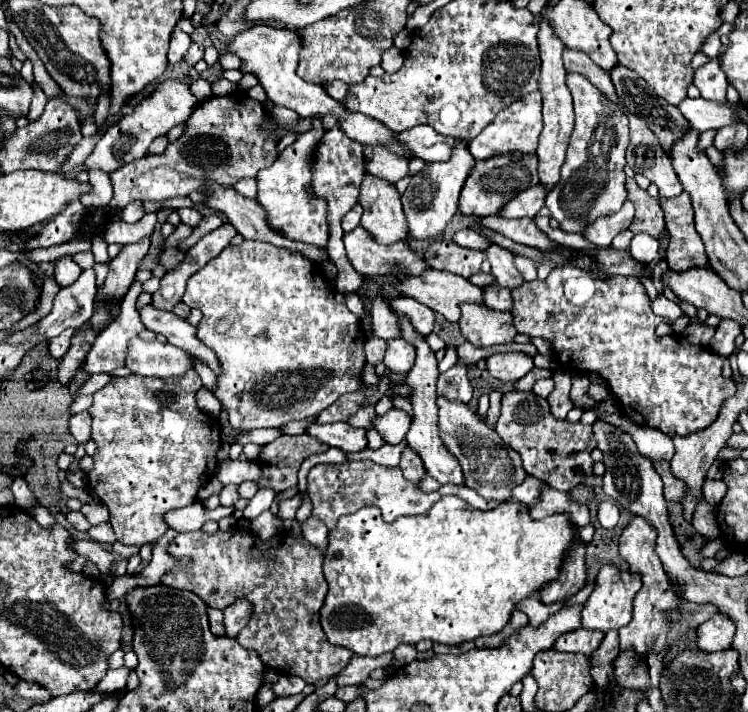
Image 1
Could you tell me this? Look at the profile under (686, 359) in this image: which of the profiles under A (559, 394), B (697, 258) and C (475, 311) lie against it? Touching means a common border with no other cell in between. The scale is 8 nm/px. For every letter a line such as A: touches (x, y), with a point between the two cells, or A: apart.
A: touches (564, 370)
B: apart
C: touches (513, 322)

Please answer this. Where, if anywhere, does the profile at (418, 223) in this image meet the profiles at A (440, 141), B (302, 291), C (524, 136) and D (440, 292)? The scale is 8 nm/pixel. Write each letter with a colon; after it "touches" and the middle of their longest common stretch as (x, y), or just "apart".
A: touches (446, 159)
B: apart
C: touches (470, 153)
D: apart

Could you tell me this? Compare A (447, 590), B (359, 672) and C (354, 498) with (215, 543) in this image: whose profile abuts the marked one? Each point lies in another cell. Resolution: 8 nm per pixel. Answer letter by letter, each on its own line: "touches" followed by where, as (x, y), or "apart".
A: touches (321, 607)
B: touches (346, 665)
C: apart

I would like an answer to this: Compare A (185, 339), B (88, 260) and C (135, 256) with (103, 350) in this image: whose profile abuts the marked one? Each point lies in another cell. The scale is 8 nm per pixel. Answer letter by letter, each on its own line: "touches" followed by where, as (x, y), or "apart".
A: touches (141, 320)
B: apart
C: touches (128, 289)

